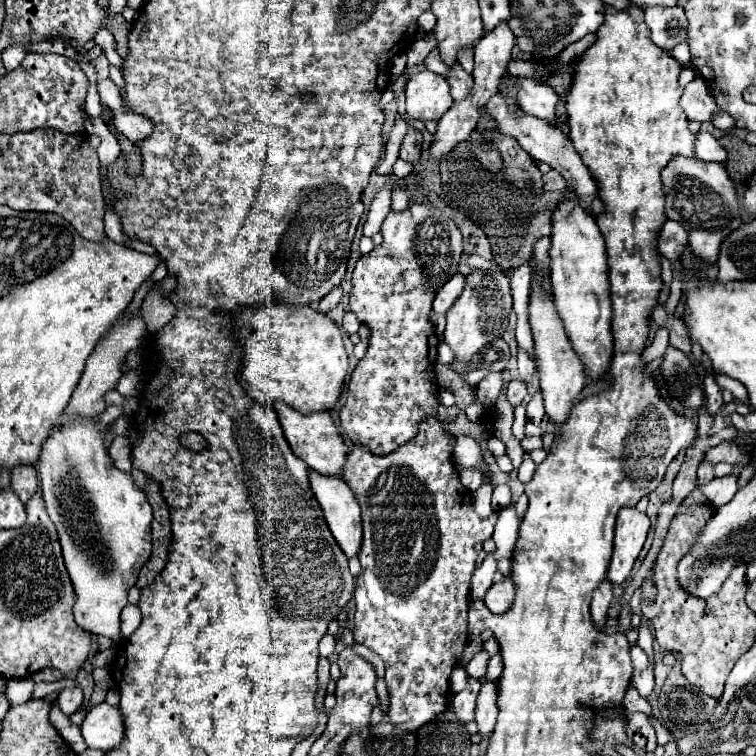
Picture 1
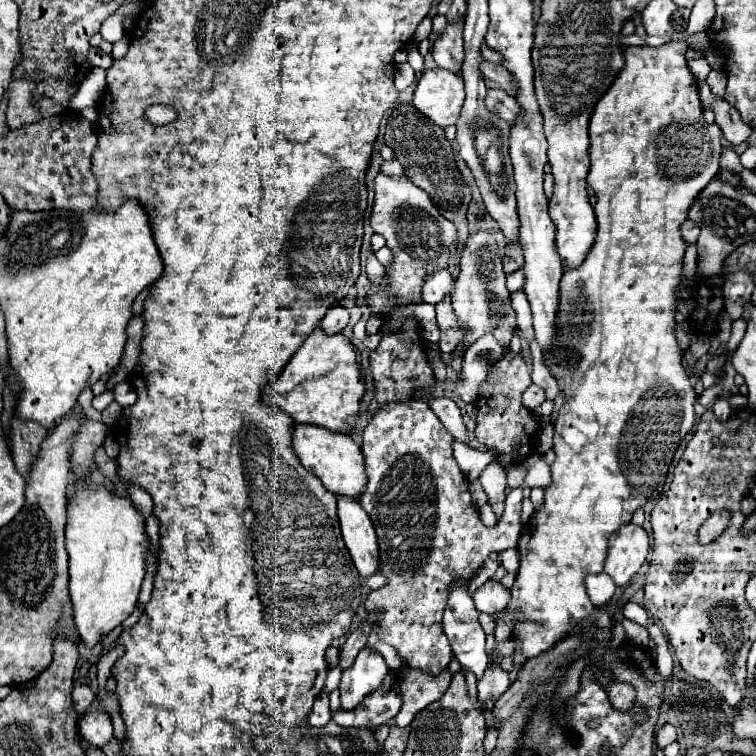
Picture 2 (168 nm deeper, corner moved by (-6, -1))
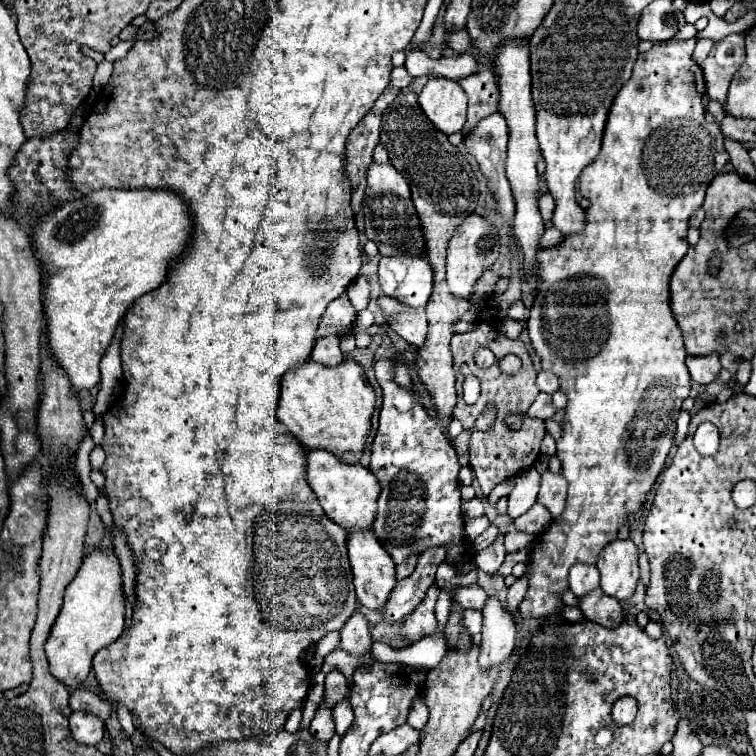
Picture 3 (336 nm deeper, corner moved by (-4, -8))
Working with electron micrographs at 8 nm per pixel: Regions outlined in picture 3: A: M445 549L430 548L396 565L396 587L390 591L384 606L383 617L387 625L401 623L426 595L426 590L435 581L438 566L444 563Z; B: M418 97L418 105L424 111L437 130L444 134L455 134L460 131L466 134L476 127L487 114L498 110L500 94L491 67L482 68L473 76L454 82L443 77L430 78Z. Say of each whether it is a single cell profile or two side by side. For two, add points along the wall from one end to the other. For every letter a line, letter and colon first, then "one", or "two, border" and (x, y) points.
A: two, border (417, 557), (414, 569), (396, 583)
B: two, border (458, 82), (466, 96), (466, 119), (461, 127), (462, 130)

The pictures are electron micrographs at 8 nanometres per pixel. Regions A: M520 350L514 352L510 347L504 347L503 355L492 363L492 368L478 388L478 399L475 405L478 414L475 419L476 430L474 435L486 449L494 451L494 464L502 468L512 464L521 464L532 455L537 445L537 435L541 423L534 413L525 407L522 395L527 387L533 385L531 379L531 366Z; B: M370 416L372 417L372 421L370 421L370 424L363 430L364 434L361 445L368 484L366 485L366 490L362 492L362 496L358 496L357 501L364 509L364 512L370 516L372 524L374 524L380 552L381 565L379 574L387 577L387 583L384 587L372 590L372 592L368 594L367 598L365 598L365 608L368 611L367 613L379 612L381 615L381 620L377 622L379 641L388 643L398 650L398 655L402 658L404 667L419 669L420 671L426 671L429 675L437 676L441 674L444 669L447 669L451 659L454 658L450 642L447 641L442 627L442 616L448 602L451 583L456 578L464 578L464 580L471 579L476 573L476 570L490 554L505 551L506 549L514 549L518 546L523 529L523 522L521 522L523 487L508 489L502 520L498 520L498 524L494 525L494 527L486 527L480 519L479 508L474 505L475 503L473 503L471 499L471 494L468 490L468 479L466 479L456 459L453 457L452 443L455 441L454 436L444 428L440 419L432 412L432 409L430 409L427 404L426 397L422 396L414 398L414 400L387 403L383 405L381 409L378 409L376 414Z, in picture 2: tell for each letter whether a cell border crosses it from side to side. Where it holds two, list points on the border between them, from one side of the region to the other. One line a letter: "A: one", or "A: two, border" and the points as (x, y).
A: one
B: one

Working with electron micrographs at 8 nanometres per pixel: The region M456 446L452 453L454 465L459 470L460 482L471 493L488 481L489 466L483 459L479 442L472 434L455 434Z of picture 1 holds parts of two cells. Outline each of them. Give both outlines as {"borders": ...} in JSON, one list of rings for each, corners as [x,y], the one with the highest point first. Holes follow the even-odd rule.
{"borders":[[[[455,434],[456,446],[452,453],[454,465],[457,470],[464,469],[481,469],[485,474],[489,474],[489,466],[483,459],[483,454],[479,442],[473,437],[472,434]]],[[[464,469],[458,472],[460,476],[460,482],[464,488],[468,488],[471,493],[474,490],[478,490],[483,483],[488,481],[488,475],[483,472],[481,469]]]]}

